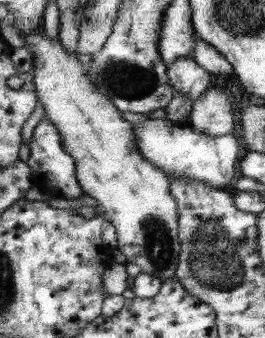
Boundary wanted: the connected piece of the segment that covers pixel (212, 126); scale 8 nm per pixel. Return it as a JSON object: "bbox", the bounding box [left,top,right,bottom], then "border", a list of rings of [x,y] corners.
{"bbox":[187,86,237,136],"border":[[[219,86],[207,87],[199,98],[192,102],[187,126],[203,134],[221,136],[235,129],[237,110],[233,96]]]}

